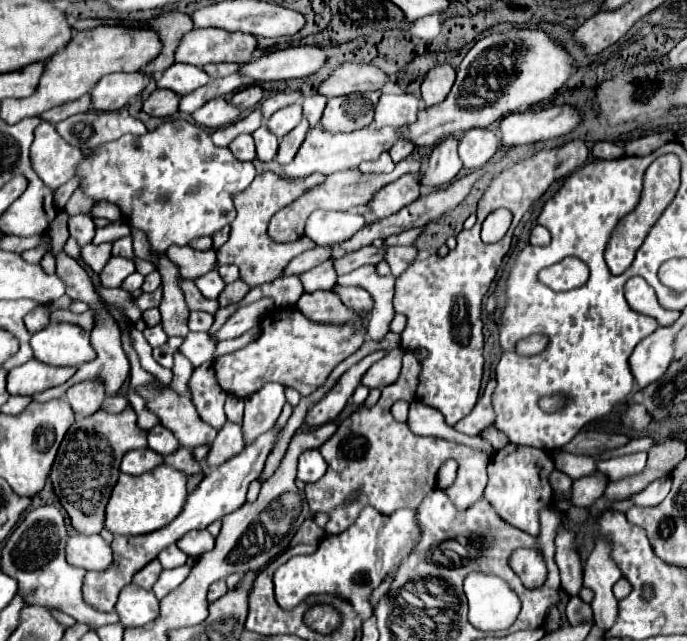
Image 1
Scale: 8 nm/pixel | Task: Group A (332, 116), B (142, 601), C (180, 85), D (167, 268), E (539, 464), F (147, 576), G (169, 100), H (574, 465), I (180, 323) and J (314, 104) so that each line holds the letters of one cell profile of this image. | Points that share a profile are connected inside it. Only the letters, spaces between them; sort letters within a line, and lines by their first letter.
A
B
C
D I
E
F
G
H
J

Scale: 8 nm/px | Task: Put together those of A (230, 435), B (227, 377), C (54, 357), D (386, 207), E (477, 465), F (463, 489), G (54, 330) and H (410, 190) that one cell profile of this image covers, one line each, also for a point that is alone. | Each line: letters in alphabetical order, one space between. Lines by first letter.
A
B
C G
D H
E F

